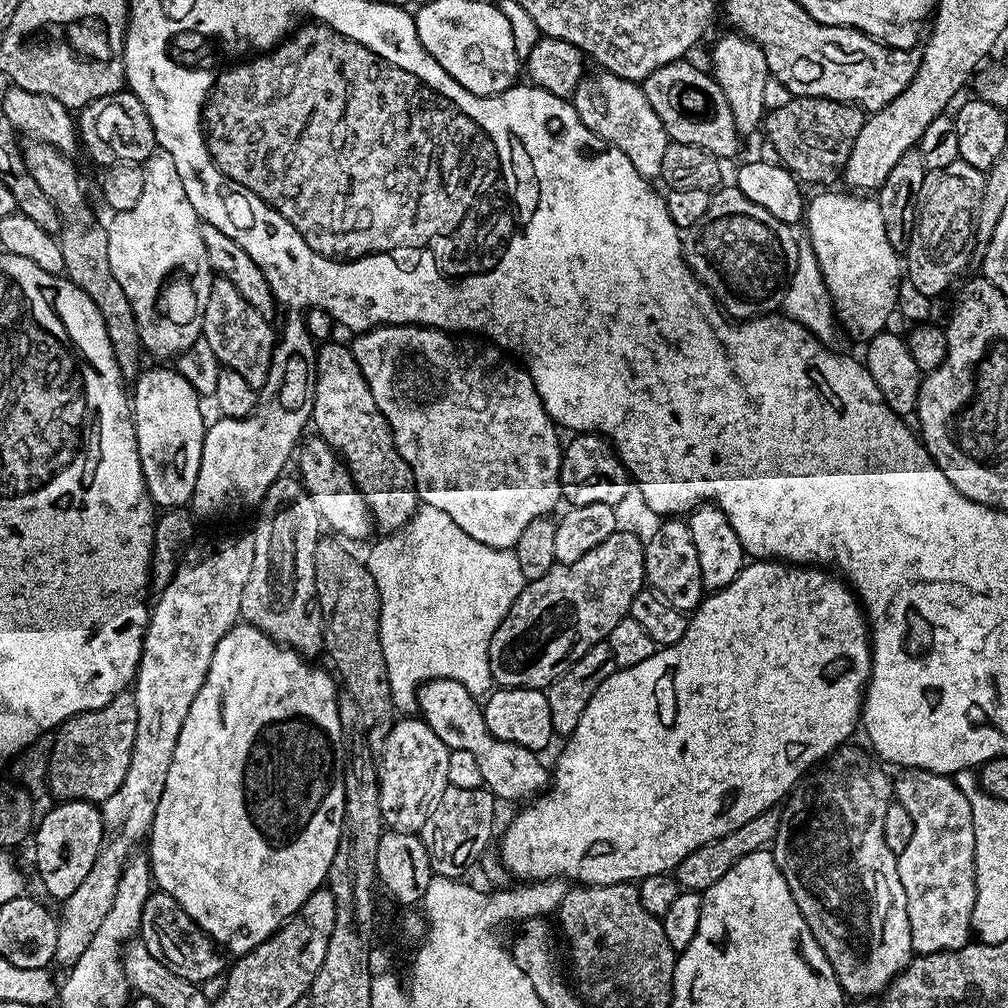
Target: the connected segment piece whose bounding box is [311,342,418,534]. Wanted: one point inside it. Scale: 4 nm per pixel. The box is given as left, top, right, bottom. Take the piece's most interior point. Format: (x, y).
(347, 418)

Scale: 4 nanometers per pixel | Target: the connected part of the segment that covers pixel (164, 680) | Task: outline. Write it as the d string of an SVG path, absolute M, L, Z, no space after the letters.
M254 535L198 540L187 545L176 572L168 585L159 589L157 596L160 597L150 608L134 681L138 734L134 734L130 770L126 770L122 786L99 805L104 837L98 858L94 858L90 874L86 874L74 894L66 897L61 907L64 909L58 912L57 965L75 964L82 950L90 946L90 938L98 934L98 926L102 926L114 902L122 870L139 849L136 847L139 844L141 847L152 831L154 814L166 786L166 774L170 774L174 746L178 746L178 734L182 734L182 722L186 722L186 714L190 714L190 706L194 706L194 698L198 698L198 690L202 690L202 682L206 682L210 658L214 658L218 642L222 642L225 634L241 619L242 590L246 590L254 566Z

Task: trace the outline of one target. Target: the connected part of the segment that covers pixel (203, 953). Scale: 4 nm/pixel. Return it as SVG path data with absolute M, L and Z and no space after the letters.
M154 890L146 898L138 938L146 950L150 950L150 954L162 962L162 966L174 970L178 978L186 978L191 984L210 982L225 969L221 949L192 921L190 914L186 914L186 910L182 910L182 906L178 906L178 902L174 902L174 898L165 892Z

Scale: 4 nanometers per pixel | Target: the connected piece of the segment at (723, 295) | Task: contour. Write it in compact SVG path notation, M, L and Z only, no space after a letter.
M735 186L724 187L717 187L712 192L706 214L702 214L702 218L683 233L684 261L729 317L741 321L767 316L783 305L784 292L794 274L794 266L798 266L798 236L792 233L795 232L793 225L778 222L778 218L774 218L774 214L769 214L763 206L758 206L758 202L750 202L742 190Z

